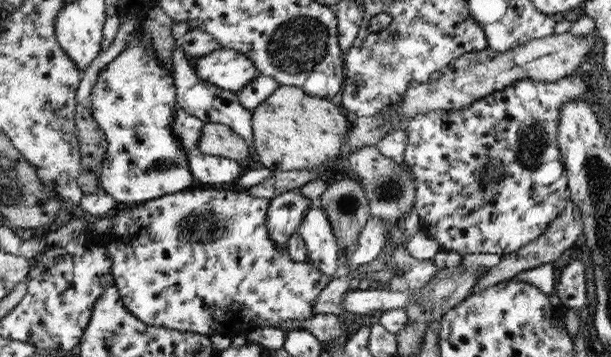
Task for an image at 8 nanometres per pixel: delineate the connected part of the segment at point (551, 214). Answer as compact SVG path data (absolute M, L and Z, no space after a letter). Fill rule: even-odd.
M575 73L557 81L543 82L519 79L513 85L494 91L484 98L474 101L466 108L460 110L429 111L429 113L415 115L411 121L404 125L408 137L403 162L415 174L417 201L415 201L412 211L419 216L419 221L421 221L420 230L435 238L435 241L439 242L442 251L456 251L461 256L469 255L469 253L502 253L501 255L506 256L541 236L547 229L547 226L561 215L561 212L565 210L565 206L569 202L569 196L567 195L568 179L557 143L561 104L569 99L573 100L573 98L581 98L581 100L592 103L590 95L591 87L589 87L589 82ZM489 162L499 162L499 182L490 182L486 189L480 189L479 176L481 176L481 172L483 172L485 178L490 179L490 171L487 171L487 168L490 168Z

